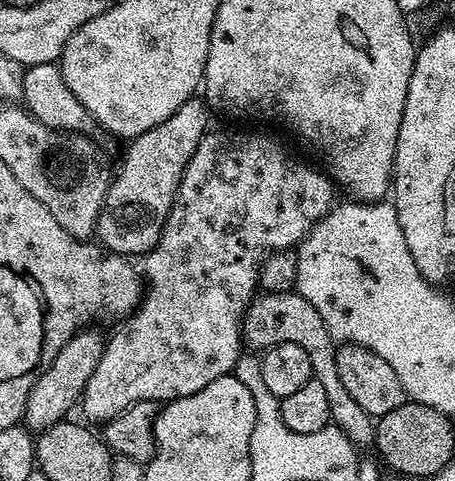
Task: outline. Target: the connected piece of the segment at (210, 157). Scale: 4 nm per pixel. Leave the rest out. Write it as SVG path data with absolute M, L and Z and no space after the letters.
M208 132L203 135L201 144L197 144L197 152L193 152L193 156L185 168L183 179L177 188L175 203L169 212L167 223L159 237L159 243L151 249L150 254L146 255L145 293L139 303L139 309L120 325L124 326L112 338L106 339L101 360L97 364L97 368L93 368L93 376L89 376L83 389L81 410L83 406L83 414L88 418L88 420L86 419L88 423L106 424L121 412L125 412L125 408L138 402L166 404L175 398L193 396L193 392L201 392L201 388L205 388L205 384L213 384L213 380L234 371L235 365L239 363L245 350L241 329L243 313L247 311L252 298L256 297L257 287L260 285L259 267L263 265L264 258L269 254L287 252L298 247L309 231L315 227L316 222L321 221L333 209L333 203L336 201L336 199L334 200L336 187L333 185L332 179L322 169L319 170L314 170L313 167L306 166L303 162L294 162L287 155L286 148L277 139L270 138L267 134L214 134L214 132Z

